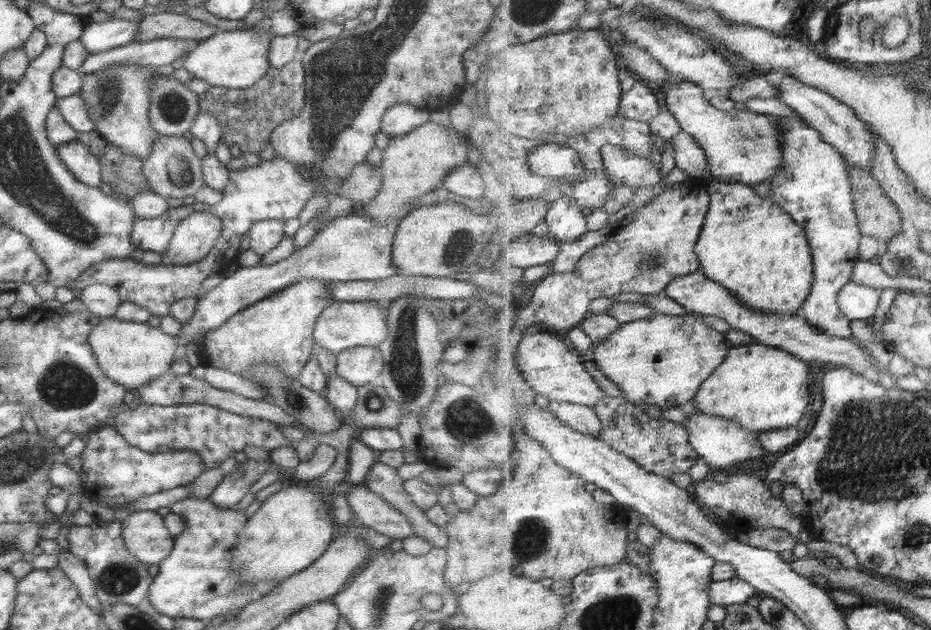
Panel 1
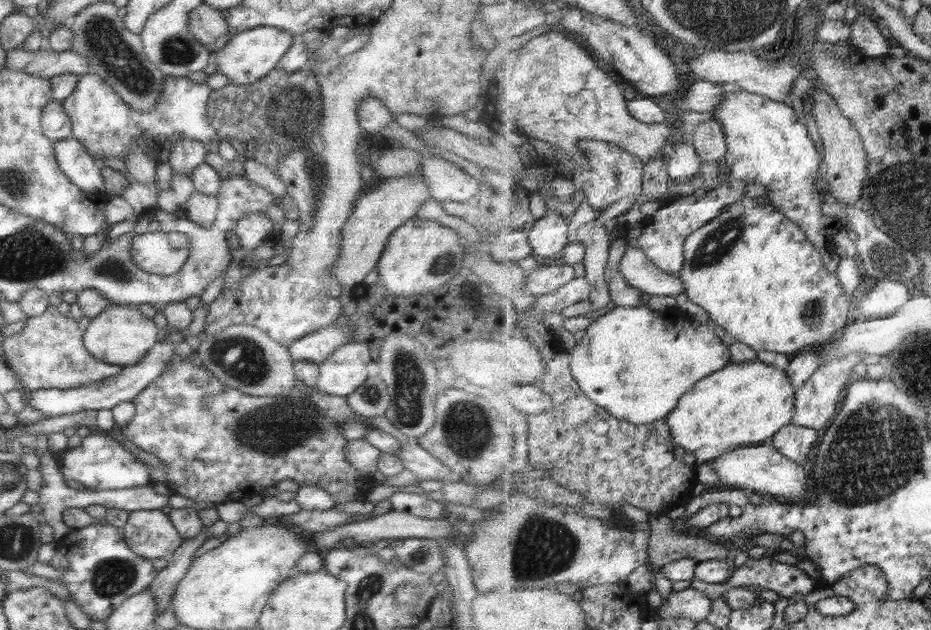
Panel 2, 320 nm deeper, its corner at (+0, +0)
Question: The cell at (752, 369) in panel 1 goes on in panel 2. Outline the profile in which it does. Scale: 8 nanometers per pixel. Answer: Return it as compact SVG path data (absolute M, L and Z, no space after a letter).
M755 358L753 361L730 363L725 368L699 381L684 394L677 408L666 418L672 441L697 458L696 465L715 460L740 446L759 446L774 437L795 416L796 392L785 370L779 370L773 362Z

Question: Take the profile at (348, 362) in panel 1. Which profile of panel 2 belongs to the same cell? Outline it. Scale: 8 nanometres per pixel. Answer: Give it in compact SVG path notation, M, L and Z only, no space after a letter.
M347 341L318 364L313 388L331 396L347 398L368 376L365 366L371 361L365 343Z

